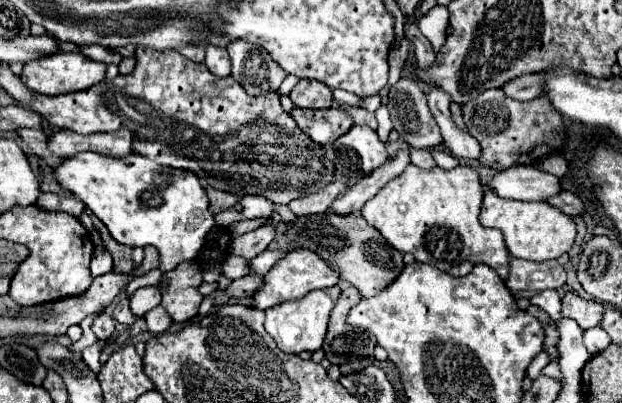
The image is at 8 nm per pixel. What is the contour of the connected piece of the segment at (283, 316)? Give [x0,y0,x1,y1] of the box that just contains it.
[265,291,333,355]

